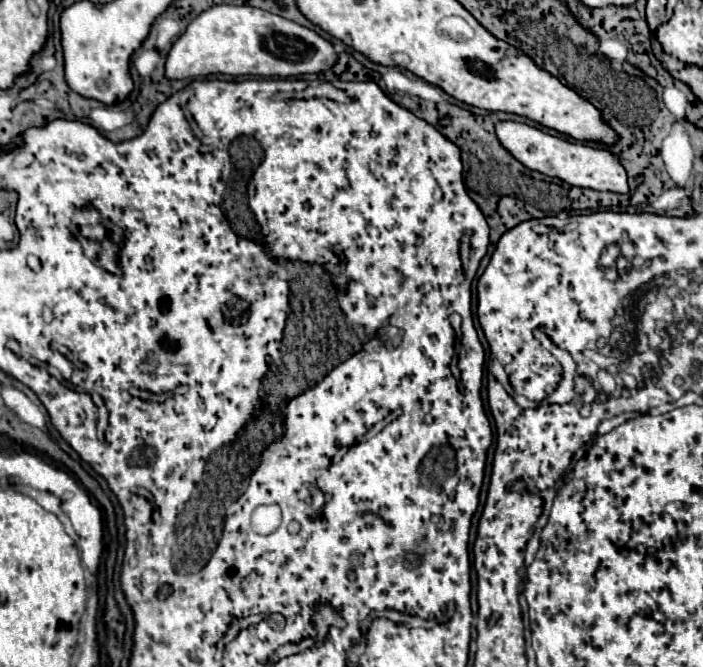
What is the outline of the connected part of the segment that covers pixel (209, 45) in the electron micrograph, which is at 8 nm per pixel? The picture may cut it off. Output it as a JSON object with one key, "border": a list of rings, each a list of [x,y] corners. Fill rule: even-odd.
{"border":[[[217,4],[189,22],[181,38],[171,46],[165,62],[165,78],[187,80],[197,76],[299,76],[317,74],[337,62],[333,46],[309,28],[253,6]]]}

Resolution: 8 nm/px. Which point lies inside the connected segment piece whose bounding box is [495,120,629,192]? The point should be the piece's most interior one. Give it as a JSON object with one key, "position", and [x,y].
{"position":[581,165]}

